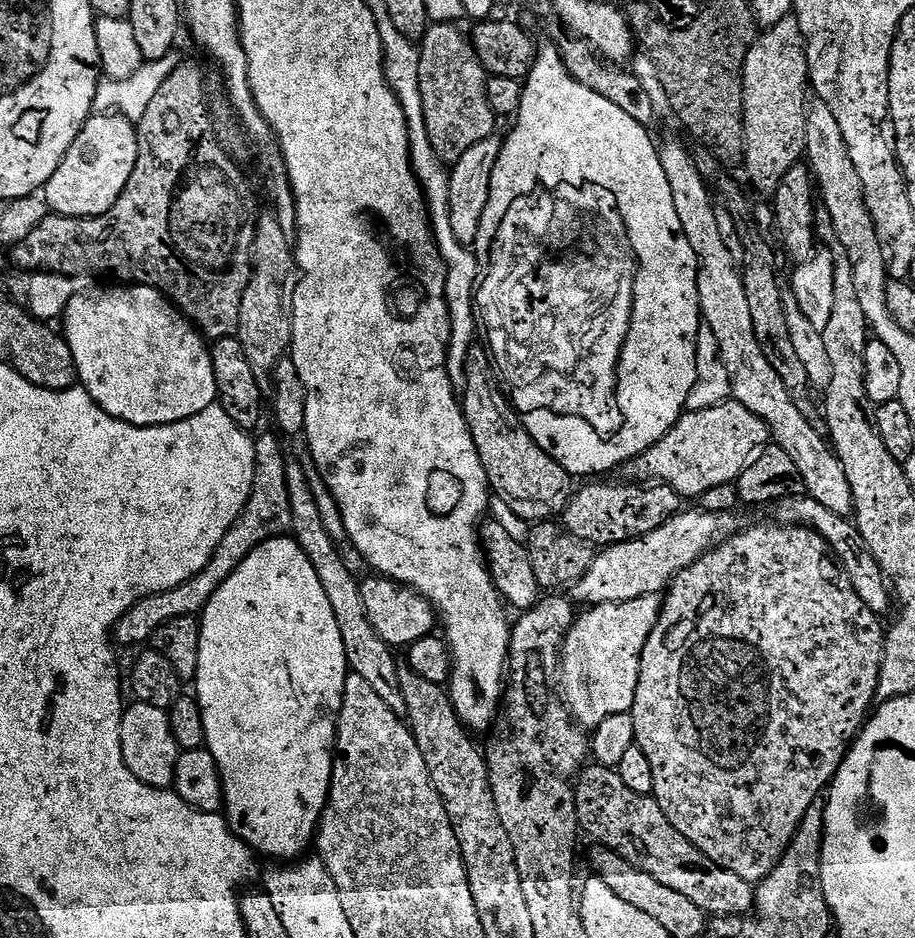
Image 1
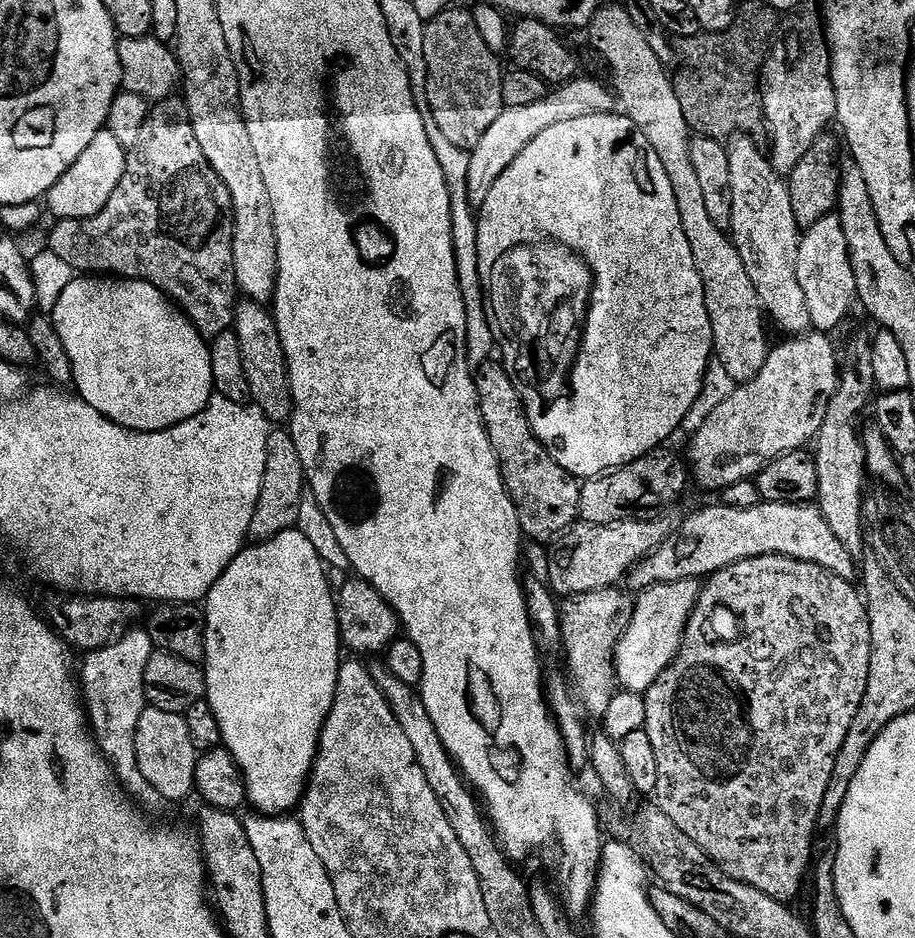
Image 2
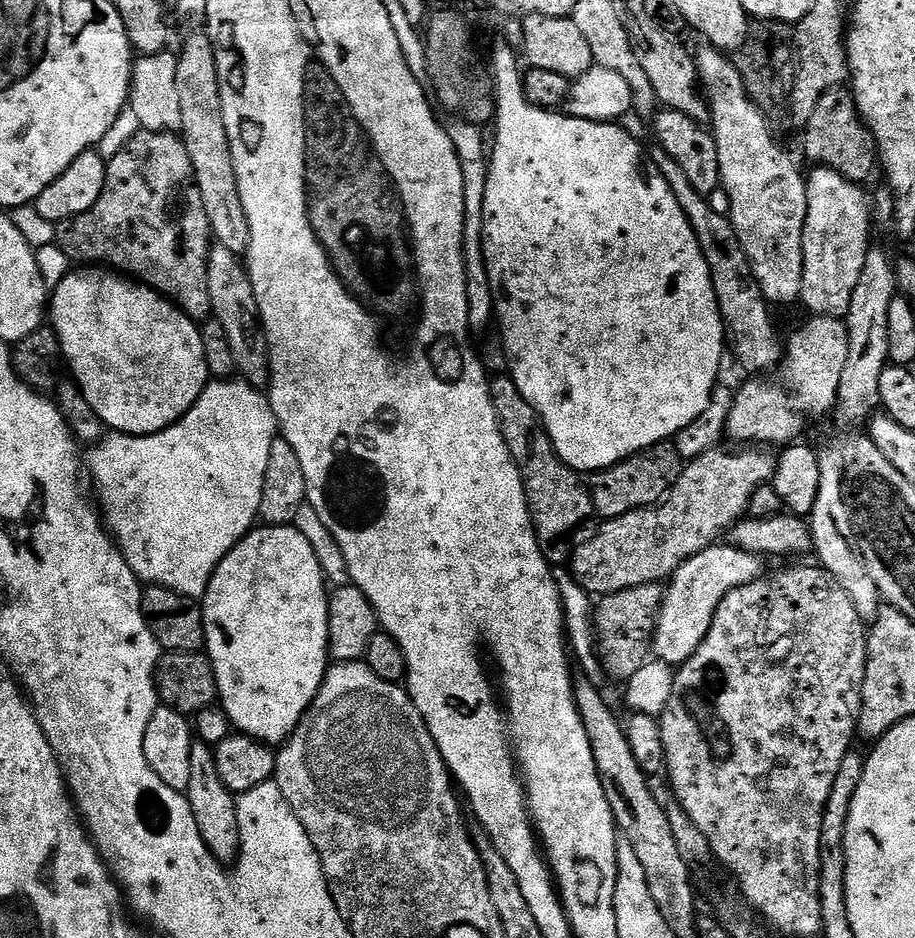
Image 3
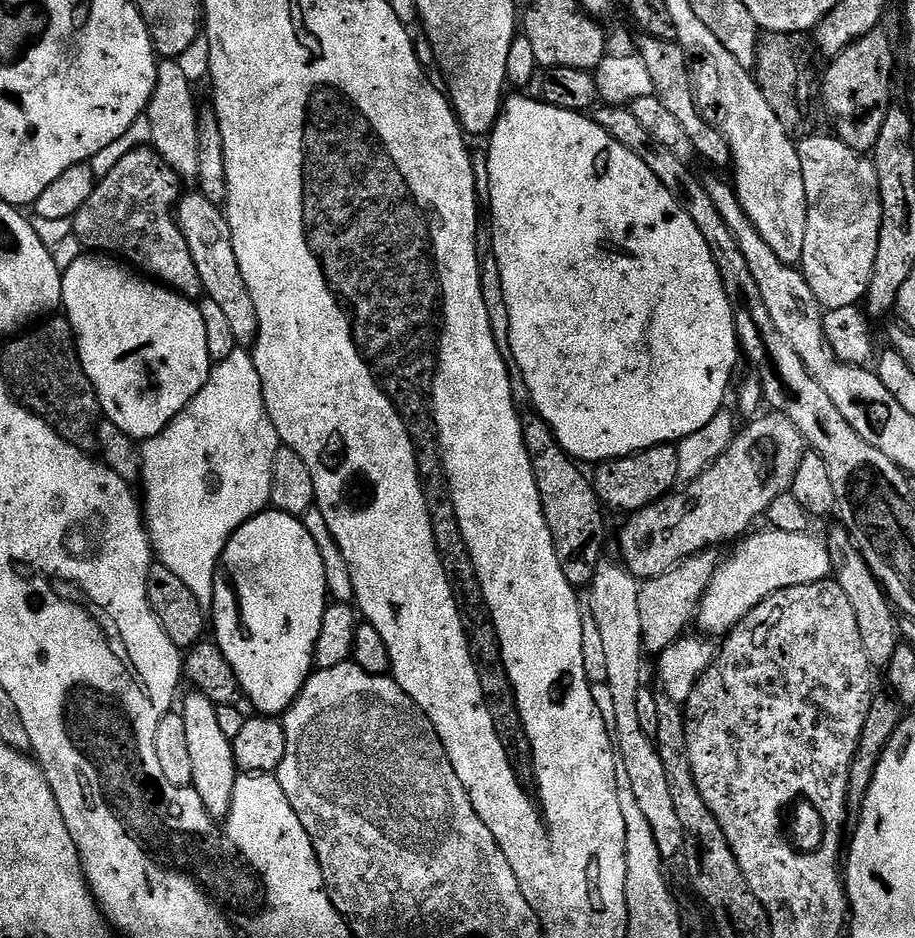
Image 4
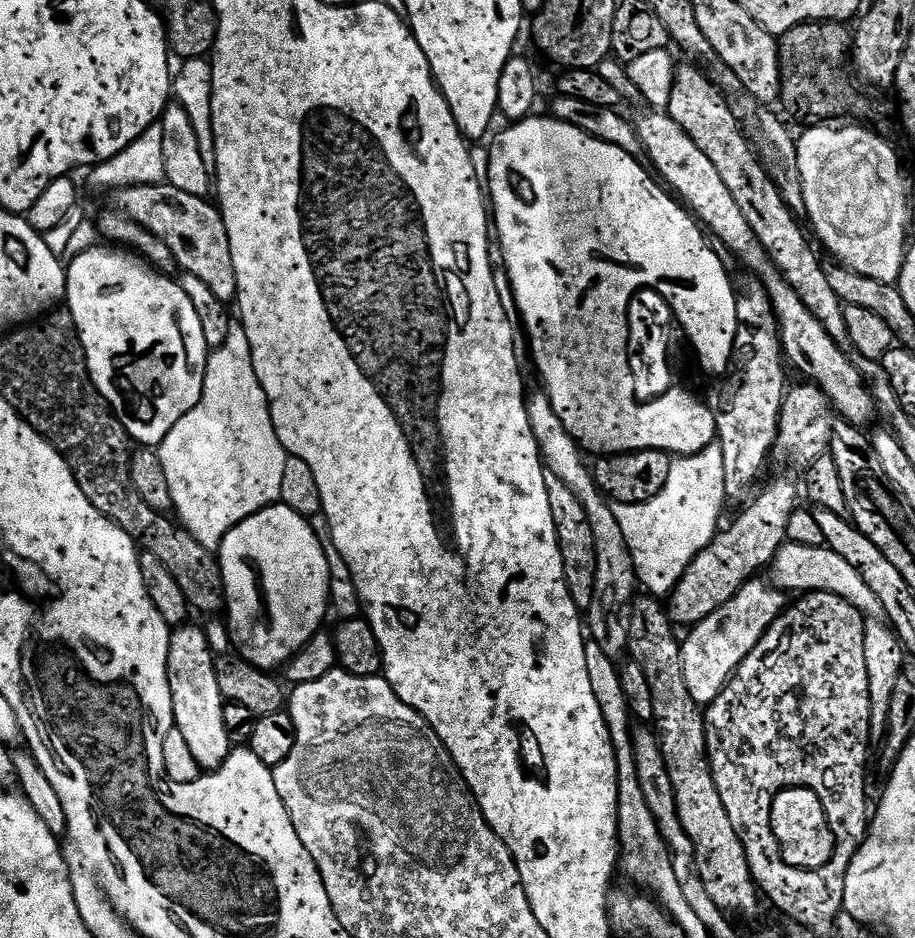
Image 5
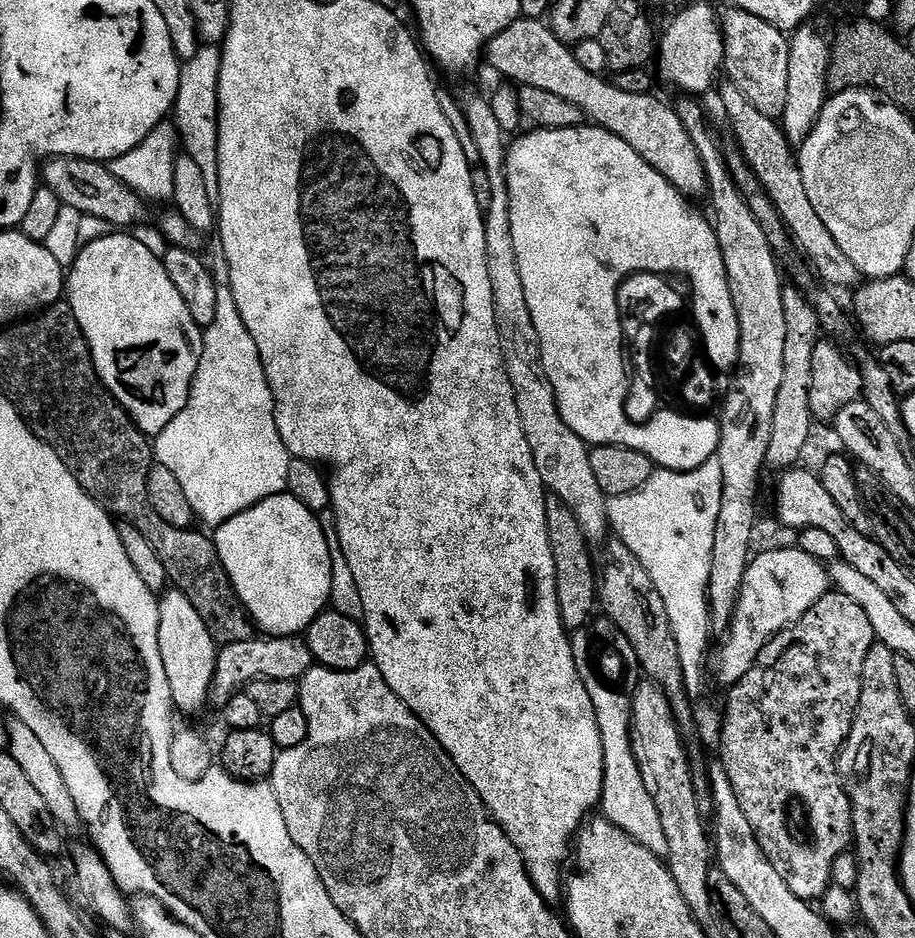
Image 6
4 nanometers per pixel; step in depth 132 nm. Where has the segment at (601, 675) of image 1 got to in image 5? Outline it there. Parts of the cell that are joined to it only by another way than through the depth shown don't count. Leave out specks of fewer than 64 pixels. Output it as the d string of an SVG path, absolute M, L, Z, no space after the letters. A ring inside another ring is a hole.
M785 542L776 552L770 565L771 583L775 587L785 590L787 593L807 594L810 592L829 592L835 596L841 596L850 606L864 613L868 618L880 618L884 616L882 602L878 602L878 594L862 582L862 574L842 558L842 554L835 552L833 548L818 546L802 546Z

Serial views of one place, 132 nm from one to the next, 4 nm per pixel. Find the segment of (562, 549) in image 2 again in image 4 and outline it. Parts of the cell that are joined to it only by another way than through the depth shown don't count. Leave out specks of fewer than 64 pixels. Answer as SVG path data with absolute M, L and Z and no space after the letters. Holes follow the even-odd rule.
M773 411L764 415L745 423L748 425L731 437L728 449L707 465L701 476L687 481L684 489L673 491L625 519L628 521L620 532L618 556L638 581L666 574L705 549L715 549L715 544L739 541L753 527L751 524L767 513L778 494L792 491L798 462L802 462L806 451L804 435L790 418Z

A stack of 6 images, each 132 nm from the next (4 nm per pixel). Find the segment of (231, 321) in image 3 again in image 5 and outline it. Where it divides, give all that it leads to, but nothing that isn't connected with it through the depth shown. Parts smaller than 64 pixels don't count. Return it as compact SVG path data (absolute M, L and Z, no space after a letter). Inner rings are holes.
M167 182L124 186L115 196L119 211L170 246L170 254L174 254L181 273L194 274L194 278L210 286L214 298L224 305L235 301L238 280L234 274L234 258L230 258L230 236L226 234L223 214L213 201L211 204L211 199L186 194Z

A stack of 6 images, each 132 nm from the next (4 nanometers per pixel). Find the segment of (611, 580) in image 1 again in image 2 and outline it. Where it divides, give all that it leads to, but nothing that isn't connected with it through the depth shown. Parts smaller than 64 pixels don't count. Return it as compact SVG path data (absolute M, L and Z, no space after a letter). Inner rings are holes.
M761 502L750 510L737 508L704 508L693 516L684 520L684 525L679 525L678 531L669 536L664 543L658 545L645 560L641 560L626 577L626 584L633 593L639 594L652 588L655 584L669 584L679 580L695 580L708 578L713 573L722 571L732 564L740 563L746 559L756 559L759 556L781 556L802 563L817 564L828 572L841 576L844 580L851 581L856 568L851 564L849 553L841 548L830 526L820 513L819 507L807 504L769 504Z

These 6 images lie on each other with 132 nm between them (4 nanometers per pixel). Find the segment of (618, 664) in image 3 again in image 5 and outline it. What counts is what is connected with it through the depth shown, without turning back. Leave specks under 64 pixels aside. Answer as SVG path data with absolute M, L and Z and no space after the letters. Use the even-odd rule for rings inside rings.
M772 480L728 529L717 531L712 543L697 554L670 593L666 611L673 625L695 626L702 622L714 614L718 606L730 602L741 586L759 573L756 572L759 568L767 569L778 549L788 540L786 522L790 522L790 514L794 514L797 506L795 482Z

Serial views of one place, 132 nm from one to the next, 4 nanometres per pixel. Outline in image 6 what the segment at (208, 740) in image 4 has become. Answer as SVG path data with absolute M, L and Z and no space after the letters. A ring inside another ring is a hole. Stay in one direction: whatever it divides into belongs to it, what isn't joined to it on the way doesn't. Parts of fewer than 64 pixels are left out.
M168 590L159 597L160 617L158 618L158 651L162 654L162 666L170 682L173 705L184 712L200 712L204 703L209 703L212 683L216 673L218 646L206 630L198 610L194 610L190 598L175 590Z

